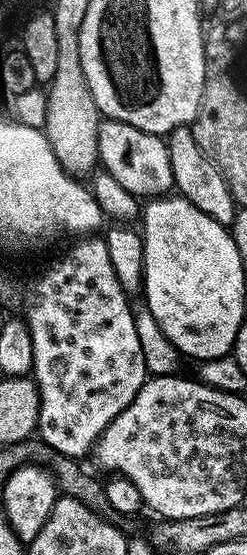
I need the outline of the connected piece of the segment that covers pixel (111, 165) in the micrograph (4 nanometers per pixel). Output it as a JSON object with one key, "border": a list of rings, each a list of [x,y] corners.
{"border":[[[105,118],[98,129],[98,153],[99,166],[132,195],[164,197],[173,190],[168,145],[159,135],[151,135],[117,119]]]}

